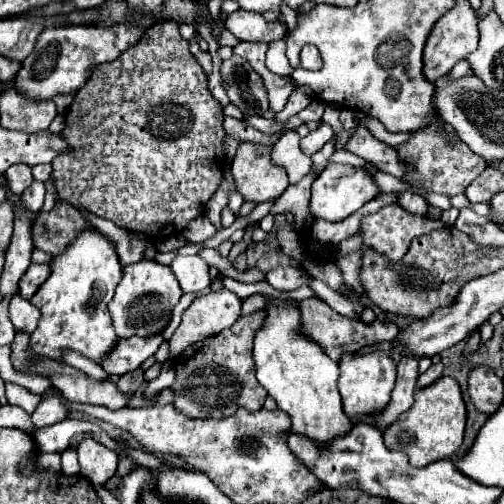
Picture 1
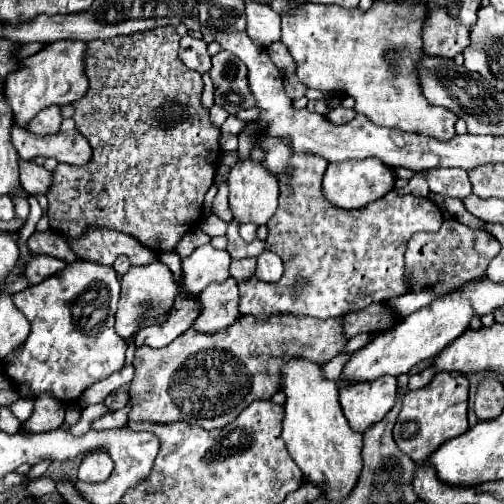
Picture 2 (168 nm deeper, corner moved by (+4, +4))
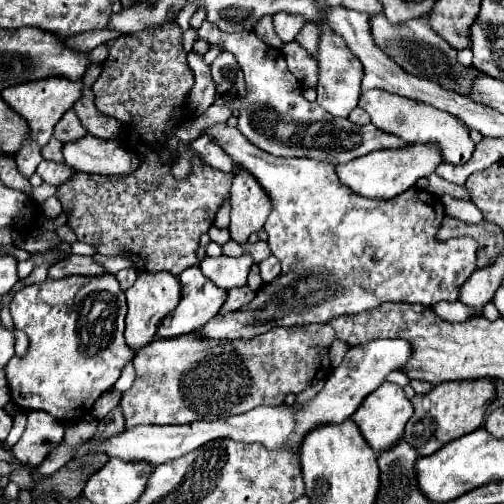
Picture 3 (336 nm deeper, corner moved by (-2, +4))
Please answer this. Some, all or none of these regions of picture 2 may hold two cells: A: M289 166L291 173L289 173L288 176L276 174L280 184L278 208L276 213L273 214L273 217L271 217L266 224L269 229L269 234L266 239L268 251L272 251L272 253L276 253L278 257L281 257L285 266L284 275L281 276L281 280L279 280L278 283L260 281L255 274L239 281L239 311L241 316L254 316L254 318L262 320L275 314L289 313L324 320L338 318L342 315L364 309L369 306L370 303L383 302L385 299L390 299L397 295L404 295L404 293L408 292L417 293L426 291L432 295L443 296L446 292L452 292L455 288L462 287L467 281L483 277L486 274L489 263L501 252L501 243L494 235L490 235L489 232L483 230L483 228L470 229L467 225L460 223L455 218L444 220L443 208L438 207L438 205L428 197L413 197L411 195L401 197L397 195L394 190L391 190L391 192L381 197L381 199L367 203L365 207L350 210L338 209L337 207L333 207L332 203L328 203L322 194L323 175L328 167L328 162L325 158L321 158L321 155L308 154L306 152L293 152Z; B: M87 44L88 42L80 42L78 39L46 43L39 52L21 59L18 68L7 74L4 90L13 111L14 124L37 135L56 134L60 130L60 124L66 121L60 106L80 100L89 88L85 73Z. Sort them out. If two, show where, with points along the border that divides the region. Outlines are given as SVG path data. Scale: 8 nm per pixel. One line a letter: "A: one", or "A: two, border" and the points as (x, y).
A: two, border (444, 220), (437, 230), (416, 232), (408, 240), (403, 253), (403, 277), (408, 291)
B: two, border (59, 106), (53, 104), (41, 109), (25, 125), (26, 127)

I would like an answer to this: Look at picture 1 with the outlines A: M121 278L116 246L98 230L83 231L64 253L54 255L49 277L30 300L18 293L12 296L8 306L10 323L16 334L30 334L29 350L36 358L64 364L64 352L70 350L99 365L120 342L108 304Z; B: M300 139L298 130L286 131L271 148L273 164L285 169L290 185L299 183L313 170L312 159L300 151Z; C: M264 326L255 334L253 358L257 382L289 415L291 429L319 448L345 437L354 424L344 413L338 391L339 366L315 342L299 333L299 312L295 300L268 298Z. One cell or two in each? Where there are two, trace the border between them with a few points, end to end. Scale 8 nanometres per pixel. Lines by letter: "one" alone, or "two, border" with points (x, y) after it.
A: two, border (30, 300), (40, 312), (37, 325), (31, 334)
B: one
C: one

